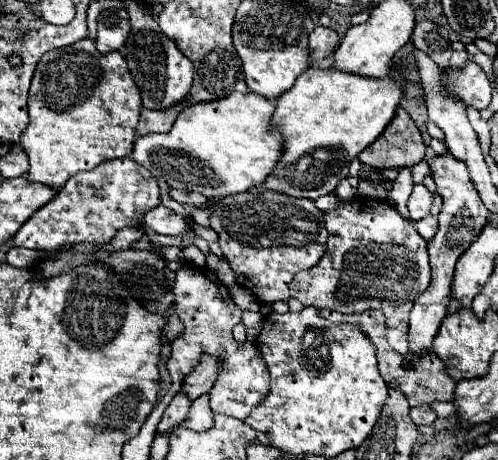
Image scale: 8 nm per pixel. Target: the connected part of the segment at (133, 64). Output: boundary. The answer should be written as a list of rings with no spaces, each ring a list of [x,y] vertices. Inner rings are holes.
[[[128,2],[126,10],[130,14],[132,30],[130,30],[130,36],[128,36],[122,52],[128,62],[130,74],[134,76],[134,82],[142,94],[142,104],[144,104],[144,108],[154,108],[154,110],[174,106],[174,102],[180,102],[184,96],[188,96],[188,92],[192,88],[194,64],[184,54],[180,54],[178,46],[170,38],[166,38],[158,30],[156,18],[146,14],[142,4]]]

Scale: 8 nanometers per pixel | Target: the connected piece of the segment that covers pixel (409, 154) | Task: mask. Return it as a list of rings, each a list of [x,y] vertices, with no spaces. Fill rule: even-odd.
[[[404,108],[396,110],[394,120],[386,130],[370,144],[358,160],[374,168],[404,168],[422,162],[426,144],[422,142],[420,130]]]

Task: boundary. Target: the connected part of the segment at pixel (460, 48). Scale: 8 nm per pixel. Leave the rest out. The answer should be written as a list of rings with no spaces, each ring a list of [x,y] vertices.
[[[454,42],[452,44],[454,48],[454,54],[452,54],[452,60],[450,60],[450,66],[452,68],[462,68],[464,62],[468,60],[468,52],[466,52],[466,46],[462,42]]]

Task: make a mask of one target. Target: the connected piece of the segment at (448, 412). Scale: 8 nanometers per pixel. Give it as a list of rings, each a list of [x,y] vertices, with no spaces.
[[[434,402],[434,404],[430,404],[430,408],[438,418],[448,418],[448,416],[452,416],[456,412],[452,402]]]

